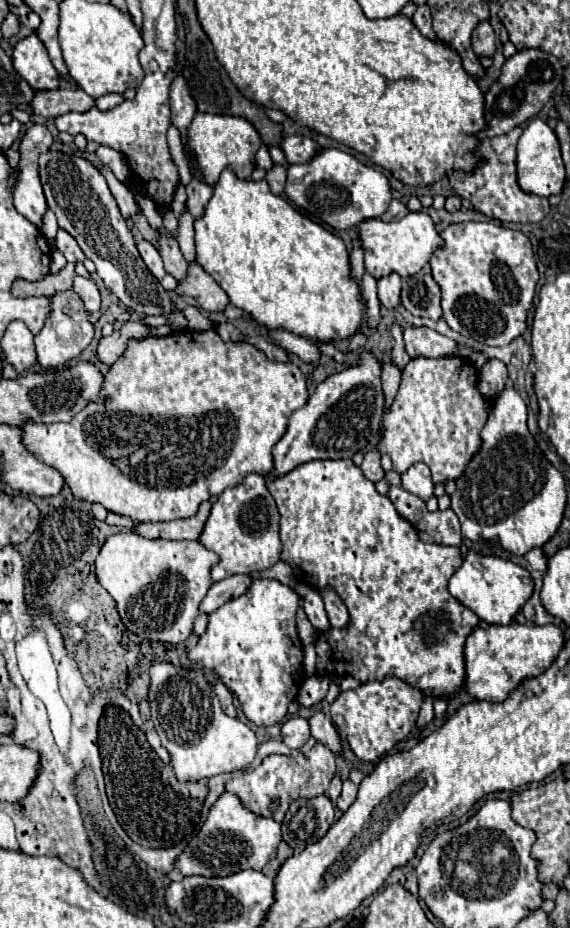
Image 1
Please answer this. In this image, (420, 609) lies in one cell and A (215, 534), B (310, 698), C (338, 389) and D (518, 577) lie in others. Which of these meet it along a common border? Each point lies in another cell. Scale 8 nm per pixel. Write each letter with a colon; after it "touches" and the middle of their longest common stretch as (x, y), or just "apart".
A: touches (279, 517)
B: touches (322, 675)
C: touches (307, 462)
D: touches (457, 598)

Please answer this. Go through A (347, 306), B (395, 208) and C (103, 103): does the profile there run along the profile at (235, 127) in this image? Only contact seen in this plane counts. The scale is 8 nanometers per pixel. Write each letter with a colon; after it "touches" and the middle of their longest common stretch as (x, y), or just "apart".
A: touches (233, 174)
B: apart
C: apart

